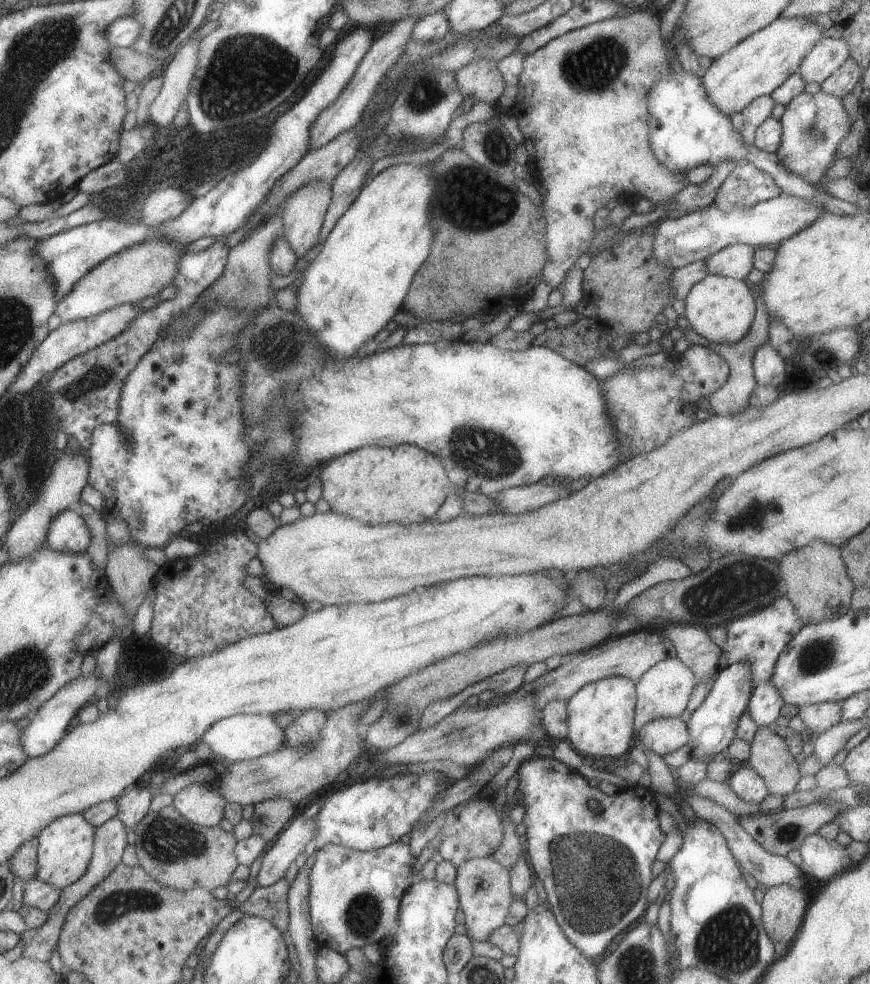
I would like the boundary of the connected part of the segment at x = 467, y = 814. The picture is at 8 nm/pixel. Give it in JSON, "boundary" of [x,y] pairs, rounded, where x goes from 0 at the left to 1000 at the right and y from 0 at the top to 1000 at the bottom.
{"boundary":[[[541,811],[511,826],[513,831],[501,848],[502,851],[507,851],[503,866],[508,874],[514,874],[525,882],[540,872],[562,870],[571,864],[578,852],[579,839],[571,829],[566,814]]]}

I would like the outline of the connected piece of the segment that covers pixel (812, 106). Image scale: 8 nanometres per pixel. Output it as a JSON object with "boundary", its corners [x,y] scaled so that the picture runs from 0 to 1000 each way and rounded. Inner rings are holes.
{"boundary":[[[944,91],[937,96],[923,93],[913,98],[901,108],[897,127],[897,145],[890,155],[905,175],[923,180],[924,184],[933,188],[943,185],[949,173],[957,167],[960,152],[978,130],[967,101]]]}

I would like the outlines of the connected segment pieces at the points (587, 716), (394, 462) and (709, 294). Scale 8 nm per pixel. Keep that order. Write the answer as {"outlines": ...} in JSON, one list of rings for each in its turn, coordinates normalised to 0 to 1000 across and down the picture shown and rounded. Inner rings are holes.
{"outlines":[[[[707,686],[675,694],[651,711],[653,745],[649,752],[667,767],[715,770],[725,758],[730,714],[730,696],[722,689]]],[[[470,451],[415,455],[374,470],[368,478],[370,506],[379,518],[421,534],[467,534],[495,528],[518,497],[507,468]]],[[[810,279],[794,291],[786,303],[784,328],[817,348],[843,350],[854,343],[866,327],[869,311],[859,288],[852,284]]]]}

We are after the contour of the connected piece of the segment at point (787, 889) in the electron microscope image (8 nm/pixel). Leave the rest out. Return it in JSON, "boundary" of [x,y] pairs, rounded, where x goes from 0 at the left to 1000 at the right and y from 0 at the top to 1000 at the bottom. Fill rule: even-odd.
{"boundary":[[[914,897],[884,901],[878,907],[874,922],[876,938],[884,955],[887,958],[908,959],[928,923],[923,904],[914,902]]]}

